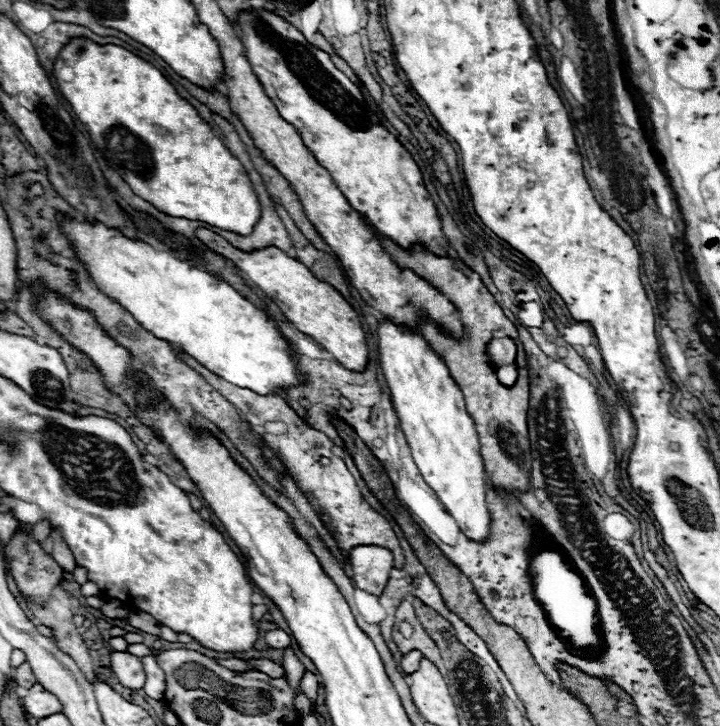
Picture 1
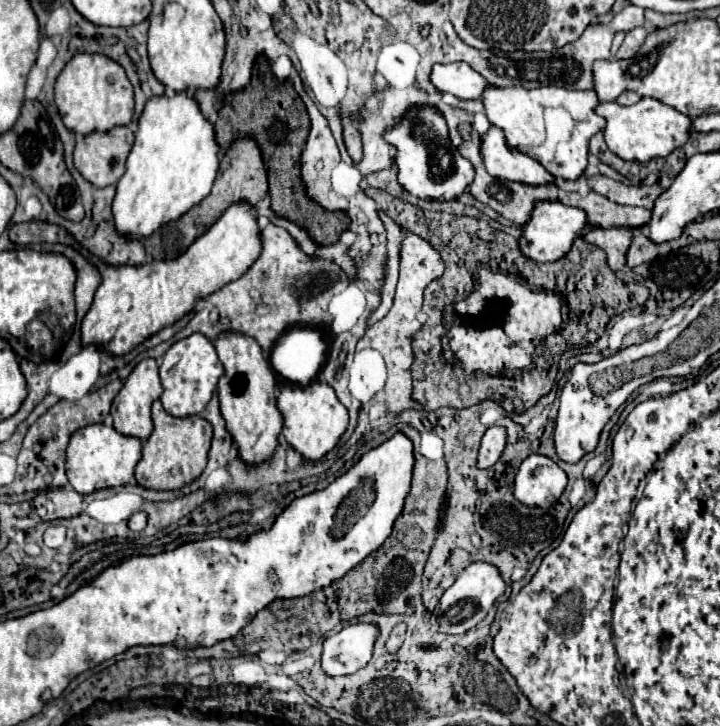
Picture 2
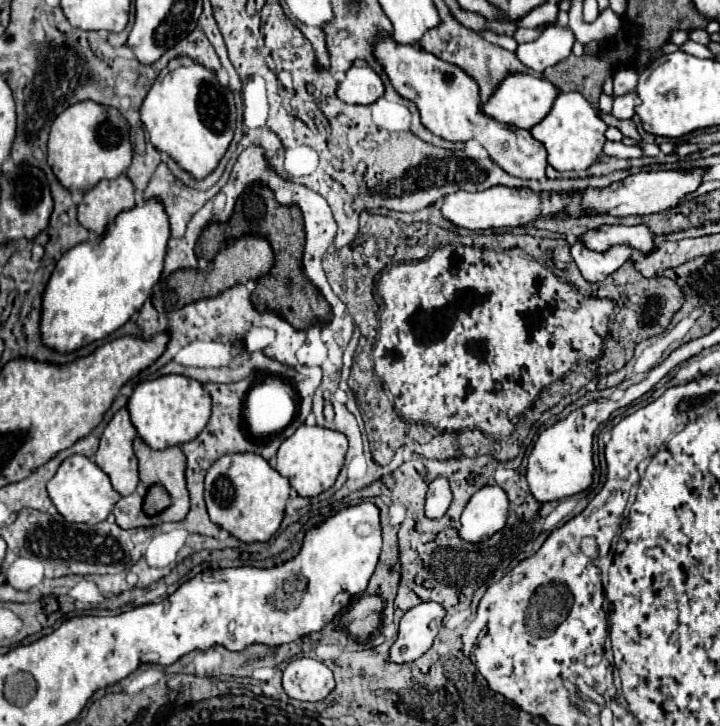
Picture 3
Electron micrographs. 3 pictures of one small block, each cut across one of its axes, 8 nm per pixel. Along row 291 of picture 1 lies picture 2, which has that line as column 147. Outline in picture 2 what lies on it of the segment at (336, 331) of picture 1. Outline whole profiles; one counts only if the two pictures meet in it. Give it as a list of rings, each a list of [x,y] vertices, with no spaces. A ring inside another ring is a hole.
[[[240,200],[228,206],[224,214],[174,260],[152,260],[140,266],[116,266],[102,260],[102,284],[96,290],[94,304],[82,322],[82,342],[96,342],[96,346],[112,350],[112,354],[132,350],[136,342],[142,342],[148,334],[160,330],[160,326],[168,326],[168,322],[176,322],[176,318],[190,312],[198,298],[204,298],[228,282],[238,280],[258,260],[260,252],[262,232],[254,206]]]

